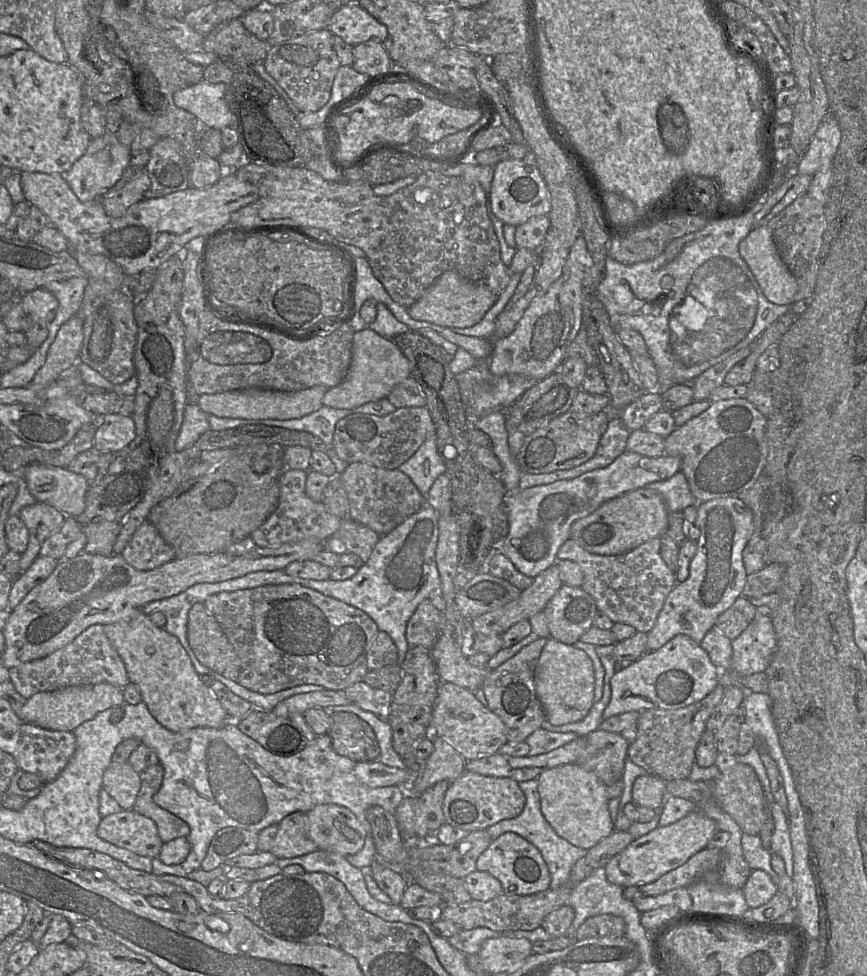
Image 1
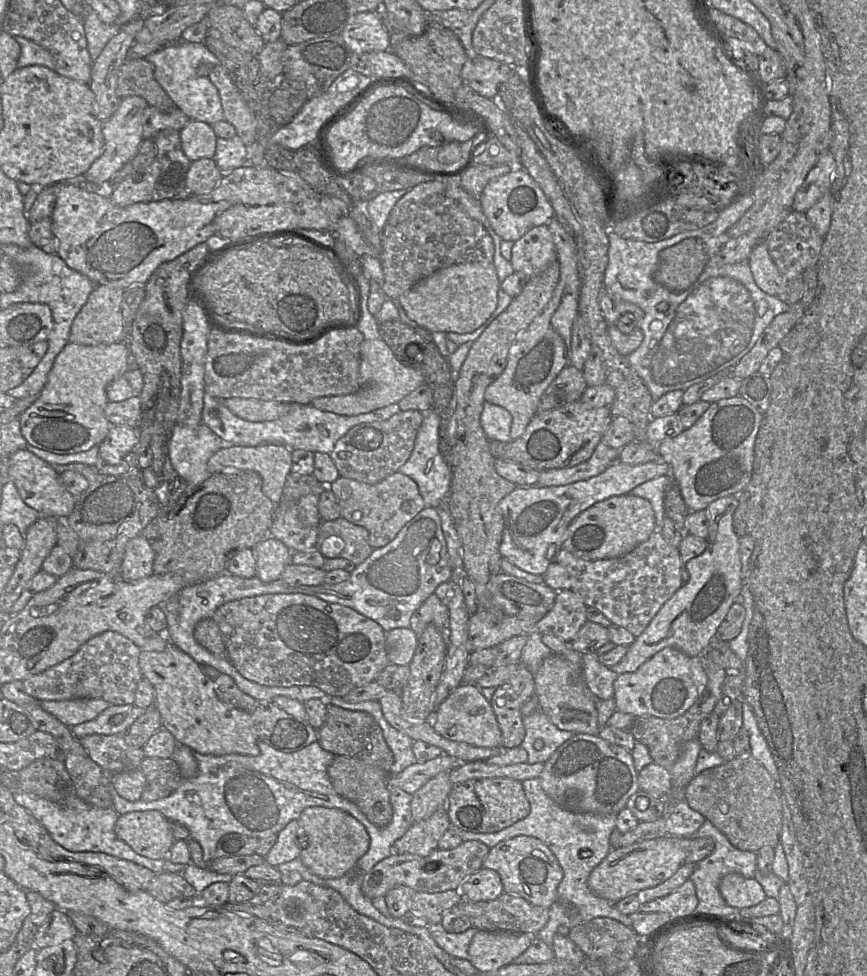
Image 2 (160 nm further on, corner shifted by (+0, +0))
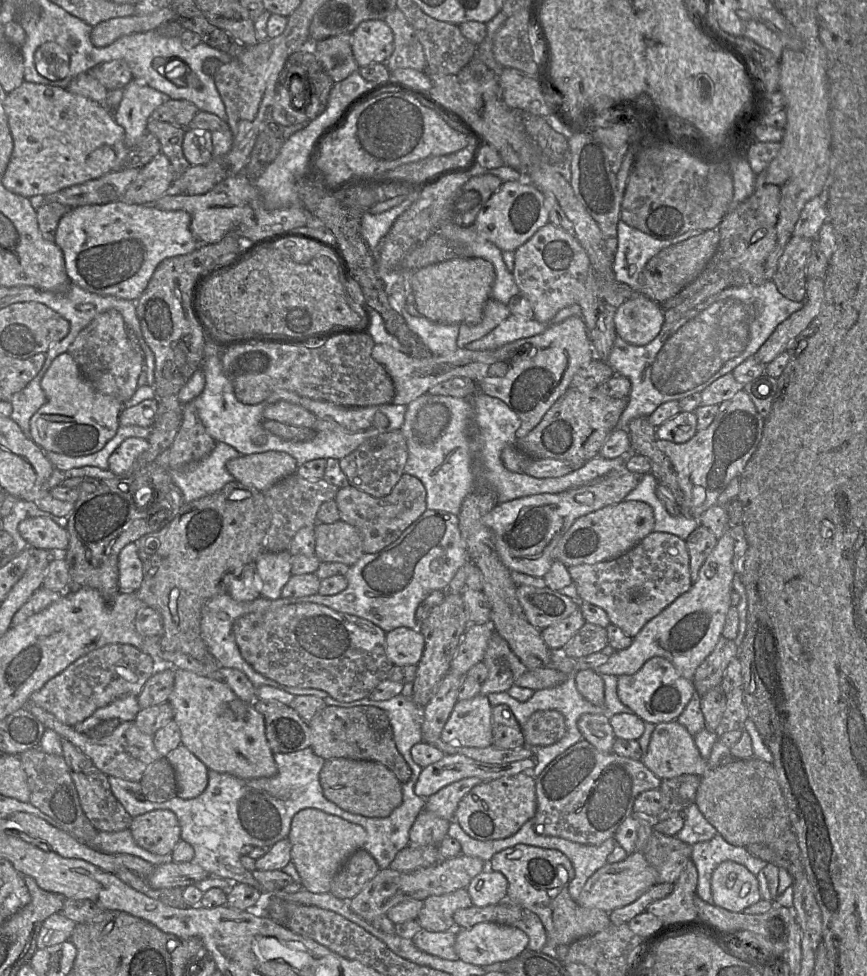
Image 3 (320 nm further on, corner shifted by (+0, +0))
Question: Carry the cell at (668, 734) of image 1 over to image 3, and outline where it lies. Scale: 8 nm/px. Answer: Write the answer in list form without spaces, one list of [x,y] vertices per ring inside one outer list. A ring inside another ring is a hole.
[[[721,636],[714,650],[696,669],[693,683],[696,692],[702,697],[709,690],[721,684],[729,663],[738,657],[739,647],[734,640]]]

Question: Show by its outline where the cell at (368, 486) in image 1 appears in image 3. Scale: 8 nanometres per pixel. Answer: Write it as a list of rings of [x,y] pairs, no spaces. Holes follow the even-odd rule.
[[[405,473],[391,492],[384,497],[376,498],[348,485],[338,489],[334,500],[339,510],[340,520],[360,531],[365,554],[383,550],[427,510],[424,485],[418,478]]]

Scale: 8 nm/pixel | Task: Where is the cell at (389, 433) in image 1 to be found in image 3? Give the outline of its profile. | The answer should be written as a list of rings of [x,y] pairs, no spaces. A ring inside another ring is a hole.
[[[401,430],[376,435],[365,440],[356,450],[339,460],[349,484],[373,497],[388,495],[404,474],[408,459],[406,439]]]

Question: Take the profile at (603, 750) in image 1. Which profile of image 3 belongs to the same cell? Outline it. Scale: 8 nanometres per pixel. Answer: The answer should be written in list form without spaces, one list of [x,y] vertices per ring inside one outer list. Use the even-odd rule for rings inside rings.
[[[582,739],[556,757],[536,780],[537,811],[535,831],[539,835],[564,838],[584,845],[600,845],[614,837],[618,827],[633,814],[637,796],[661,787],[662,779],[649,770],[642,760],[633,760],[614,752],[603,753]]]

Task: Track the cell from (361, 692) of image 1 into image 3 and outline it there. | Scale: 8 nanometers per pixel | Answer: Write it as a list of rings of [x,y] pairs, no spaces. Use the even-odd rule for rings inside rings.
[[[439,739],[435,744],[445,754],[461,754],[488,764],[508,764],[533,757],[532,748],[523,746],[518,749],[502,749],[494,745],[487,747],[467,747],[452,745]]]

